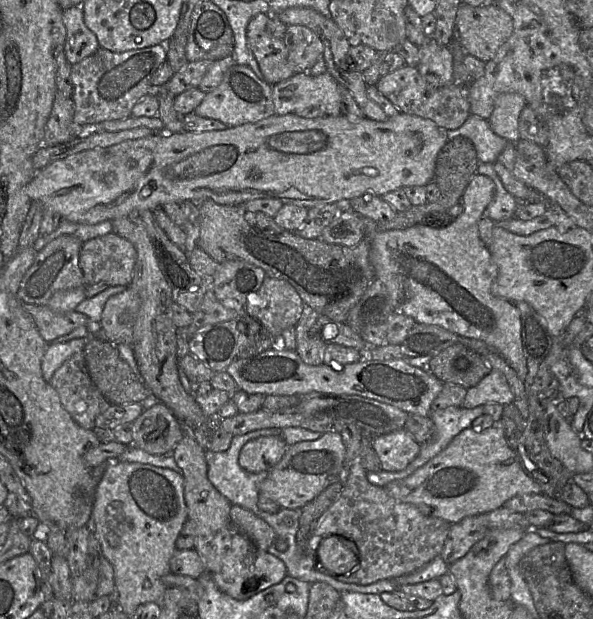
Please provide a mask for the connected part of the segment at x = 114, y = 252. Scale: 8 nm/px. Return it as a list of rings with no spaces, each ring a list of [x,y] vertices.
[[[114,232],[86,241],[80,251],[85,286],[96,283],[129,286],[136,259],[134,245]]]

